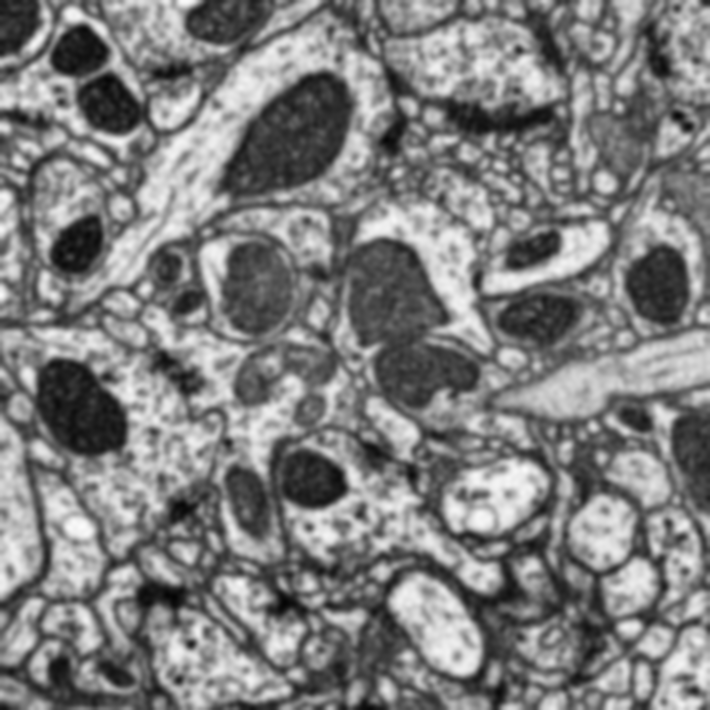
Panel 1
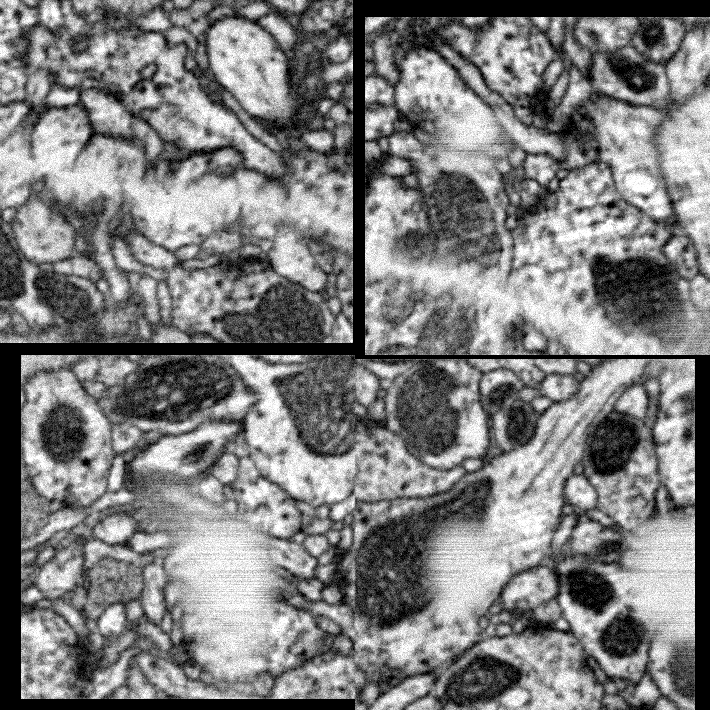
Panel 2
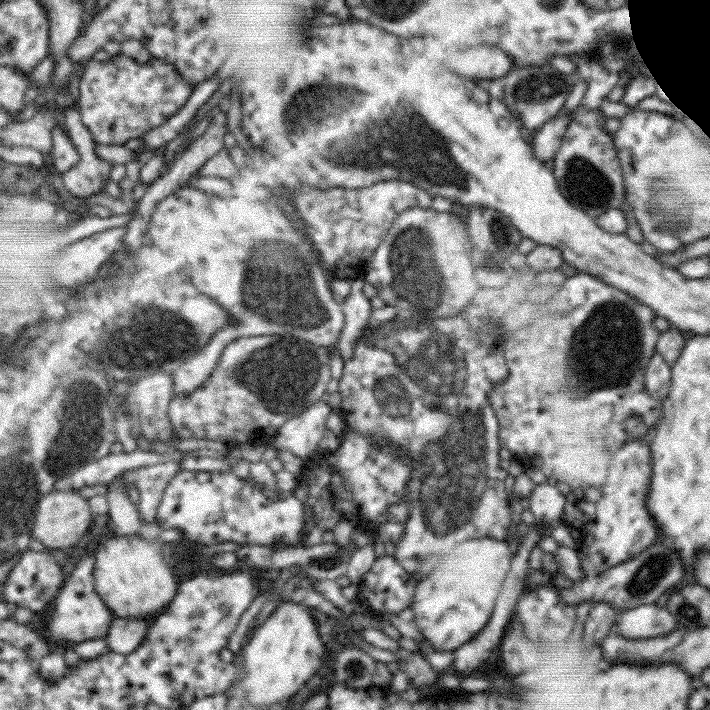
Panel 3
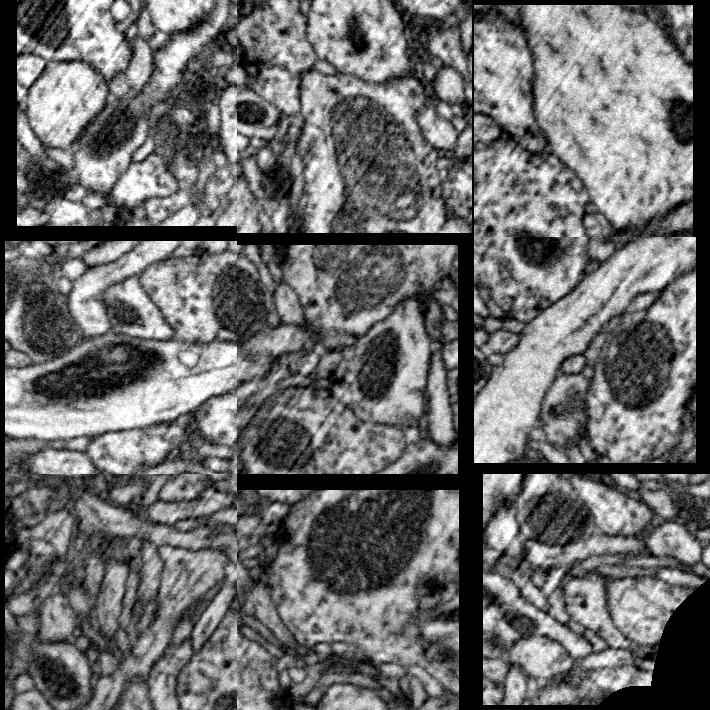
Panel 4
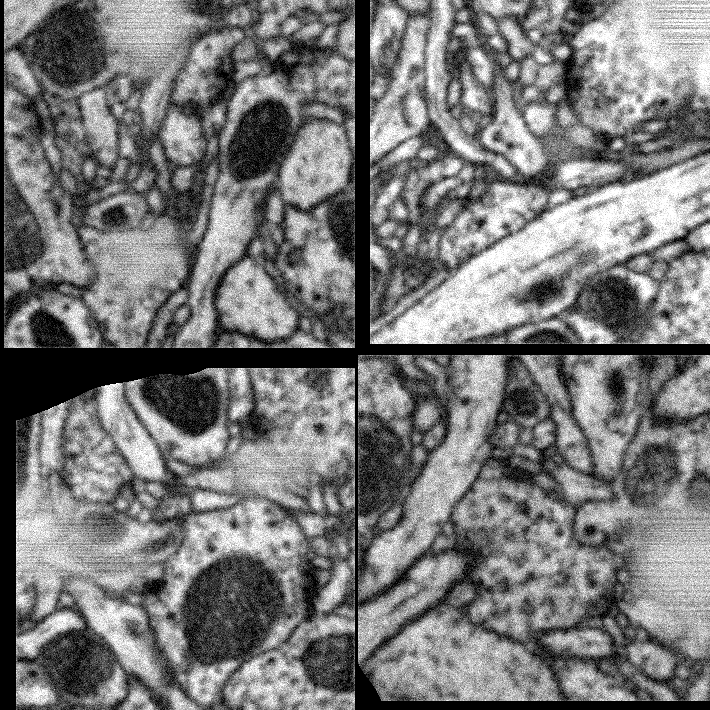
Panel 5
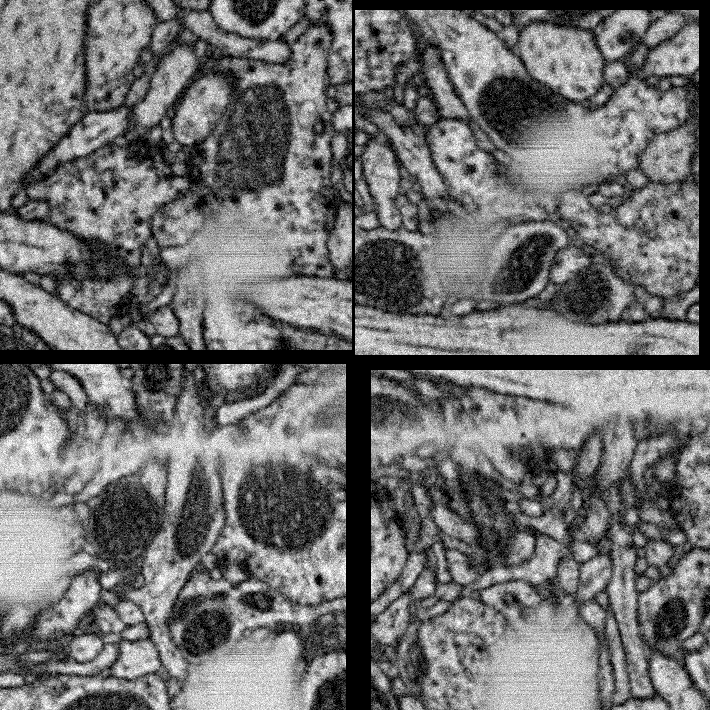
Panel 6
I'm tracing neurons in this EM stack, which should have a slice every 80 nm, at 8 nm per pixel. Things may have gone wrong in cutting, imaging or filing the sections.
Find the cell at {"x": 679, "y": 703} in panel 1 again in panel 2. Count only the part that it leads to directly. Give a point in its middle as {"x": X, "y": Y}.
{"x": 1, "y": 51}

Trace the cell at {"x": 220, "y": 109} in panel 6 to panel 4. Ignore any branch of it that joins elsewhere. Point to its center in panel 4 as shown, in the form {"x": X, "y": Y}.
{"x": 440, "y": 134}

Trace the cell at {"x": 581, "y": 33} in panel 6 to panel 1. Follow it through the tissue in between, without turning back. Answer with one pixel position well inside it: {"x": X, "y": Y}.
{"x": 602, "y": 534}

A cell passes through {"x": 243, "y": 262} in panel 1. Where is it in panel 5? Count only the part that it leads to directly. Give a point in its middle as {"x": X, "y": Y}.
{"x": 607, "y": 379}

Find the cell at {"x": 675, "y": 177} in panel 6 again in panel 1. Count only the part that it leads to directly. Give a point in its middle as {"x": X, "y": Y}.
{"x": 643, "y": 476}

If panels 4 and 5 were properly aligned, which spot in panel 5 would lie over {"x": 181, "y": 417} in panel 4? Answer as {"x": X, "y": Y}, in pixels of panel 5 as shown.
{"x": 459, "y": 263}

